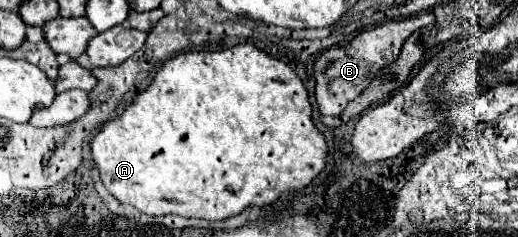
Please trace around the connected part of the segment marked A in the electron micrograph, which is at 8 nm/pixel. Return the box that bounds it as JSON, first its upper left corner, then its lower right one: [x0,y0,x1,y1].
[92,45,328,221]

